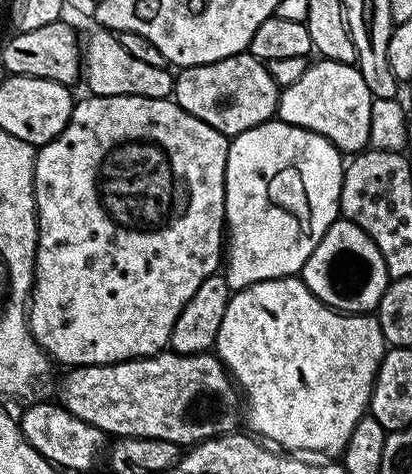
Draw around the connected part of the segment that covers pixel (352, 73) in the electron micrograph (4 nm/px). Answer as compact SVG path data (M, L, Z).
M324 58L316 62L310 63L299 82L291 82L291 86L280 89L276 119L327 138L342 154L366 151L374 98L363 82L363 74L351 64Z

